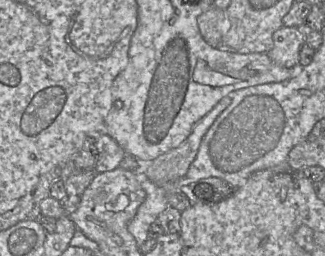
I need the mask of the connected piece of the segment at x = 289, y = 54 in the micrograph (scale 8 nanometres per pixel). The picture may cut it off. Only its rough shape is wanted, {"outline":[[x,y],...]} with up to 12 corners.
{"outline":[[282,26],[266,53],[277,65],[299,66],[302,28]]}

